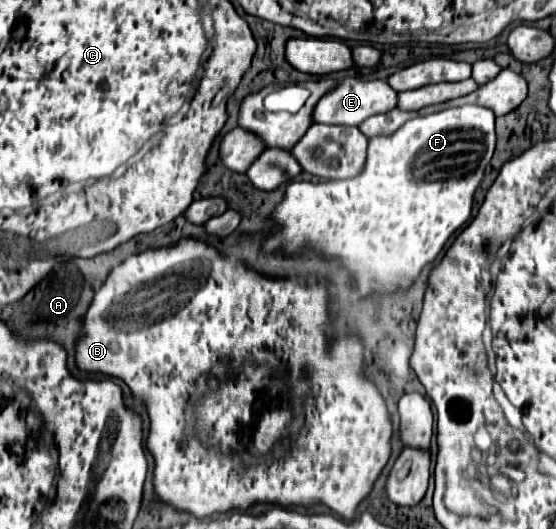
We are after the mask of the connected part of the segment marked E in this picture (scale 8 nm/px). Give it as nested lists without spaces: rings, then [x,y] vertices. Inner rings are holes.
[[[344,78],[334,90],[330,90],[316,106],[314,120],[322,124],[344,124],[344,126],[360,126],[366,118],[376,114],[386,114],[398,106],[398,92],[384,80],[362,82],[356,78]]]

